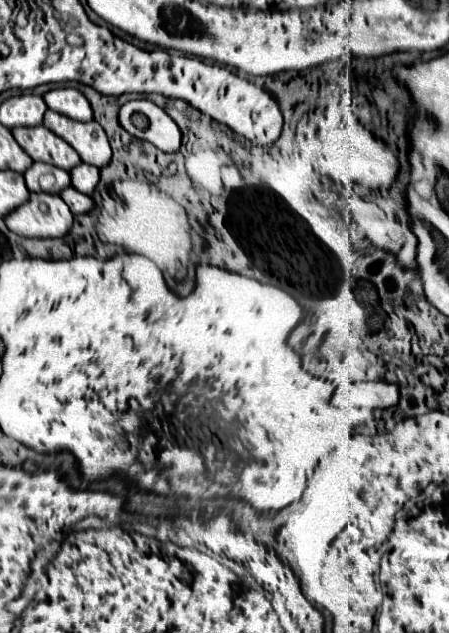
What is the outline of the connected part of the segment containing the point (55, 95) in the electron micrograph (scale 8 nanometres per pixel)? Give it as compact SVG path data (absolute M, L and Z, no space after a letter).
M53 89L43 95L43 101L47 103L47 109L61 113L65 117L71 117L75 121L91 121L91 105L77 89Z

